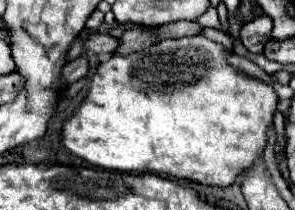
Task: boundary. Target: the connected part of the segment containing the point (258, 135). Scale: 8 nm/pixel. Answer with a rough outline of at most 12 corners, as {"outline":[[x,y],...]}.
{"outline":[[204,36],[100,62],[64,120],[100,168],[230,186],[278,96]]}

